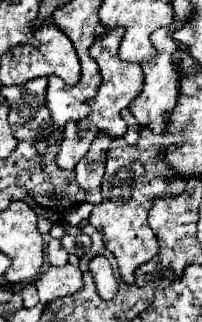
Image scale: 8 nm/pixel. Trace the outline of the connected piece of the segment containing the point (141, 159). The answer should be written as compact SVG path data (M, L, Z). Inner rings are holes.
M146 127L140 129L140 141L136 145L128 145L122 137L110 143L106 175L102 183L104 201L92 209L88 221L102 233L106 249L114 253L124 283L134 283L134 271L158 253L156 235L148 225L148 211L152 209L154 201L158 197L174 197L186 189L182 181L184 177L178 175L178 171L172 171L170 165L156 153L178 149L180 143L182 135L154 135Z

